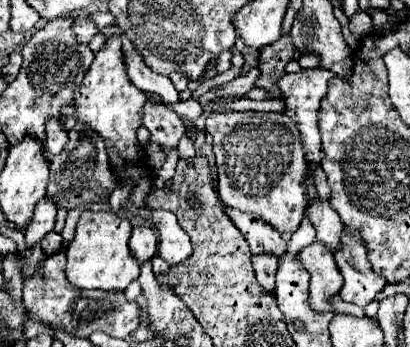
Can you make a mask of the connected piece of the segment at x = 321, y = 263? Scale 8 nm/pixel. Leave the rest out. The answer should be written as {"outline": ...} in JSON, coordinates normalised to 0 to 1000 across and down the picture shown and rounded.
{"outline":[[[785,700],[751,706],[727,746],[756,781],[756,873],[771,902],[820,902],[805,879],[805,856],[834,827],[834,793],[815,758],[810,729]]]}

